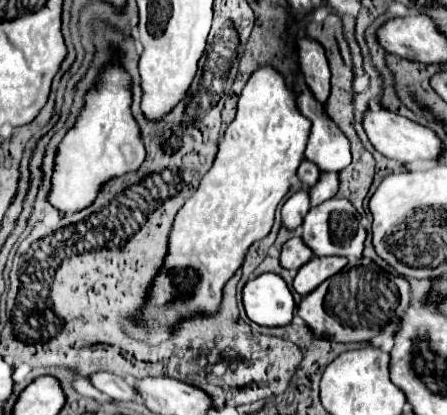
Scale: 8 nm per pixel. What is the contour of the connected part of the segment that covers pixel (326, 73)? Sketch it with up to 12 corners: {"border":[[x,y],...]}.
{"border":[[312,38],[296,40],[300,72],[326,108],[330,70]]}

